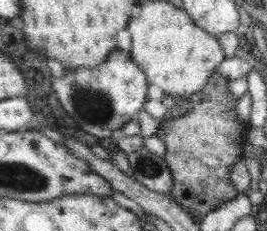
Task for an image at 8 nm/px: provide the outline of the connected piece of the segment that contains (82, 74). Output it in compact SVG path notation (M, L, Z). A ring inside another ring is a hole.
M114 49L106 62L96 67L70 67L64 70L63 77L51 77L51 86L65 112L78 124L80 130L98 138L110 138L114 130L122 130L130 120L138 120L138 114L148 98L148 84L146 73L134 61L131 51L119 49Z

